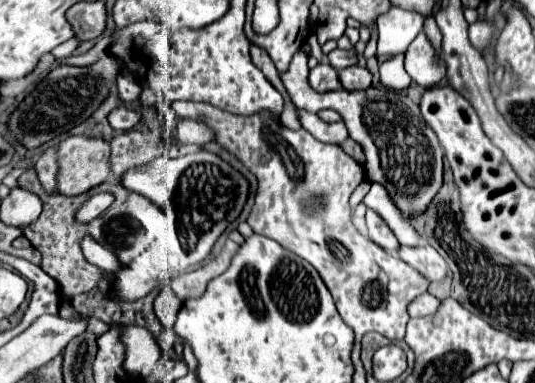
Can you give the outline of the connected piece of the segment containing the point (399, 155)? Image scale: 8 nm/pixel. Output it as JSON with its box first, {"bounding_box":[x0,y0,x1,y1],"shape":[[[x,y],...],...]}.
{"bounding_box":[281,49,443,215],"shape":[[[299,49],[293,57],[293,63],[289,65],[289,71],[281,75],[281,81],[293,103],[299,109],[311,113],[317,113],[321,109],[337,111],[347,125],[349,137],[363,147],[363,153],[367,157],[365,169],[369,173],[369,179],[381,183],[405,215],[421,213],[437,193],[443,169],[443,151],[433,129],[421,119],[417,105],[403,95],[393,95],[375,87],[367,91],[319,93],[311,89],[307,73],[307,53]]]}

